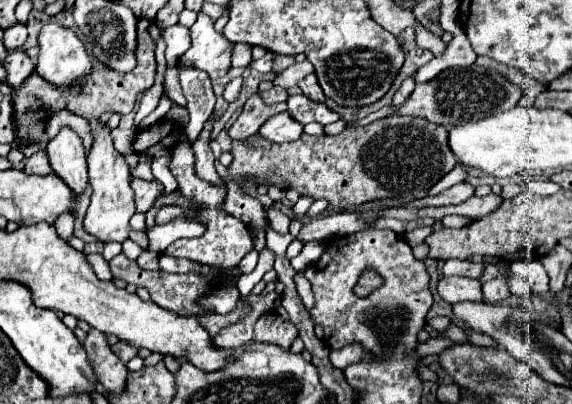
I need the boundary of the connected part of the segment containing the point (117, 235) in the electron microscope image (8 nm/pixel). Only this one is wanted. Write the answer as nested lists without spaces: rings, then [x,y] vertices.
[[[97,117],[87,119],[91,127],[91,137],[93,143],[87,151],[87,165],[89,165],[89,183],[93,187],[91,195],[91,205],[85,215],[85,229],[95,235],[99,241],[119,241],[123,243],[129,237],[129,219],[135,213],[135,203],[133,203],[133,189],[129,185],[129,163],[127,159],[113,147],[113,137],[111,137],[111,127],[103,123]]]

